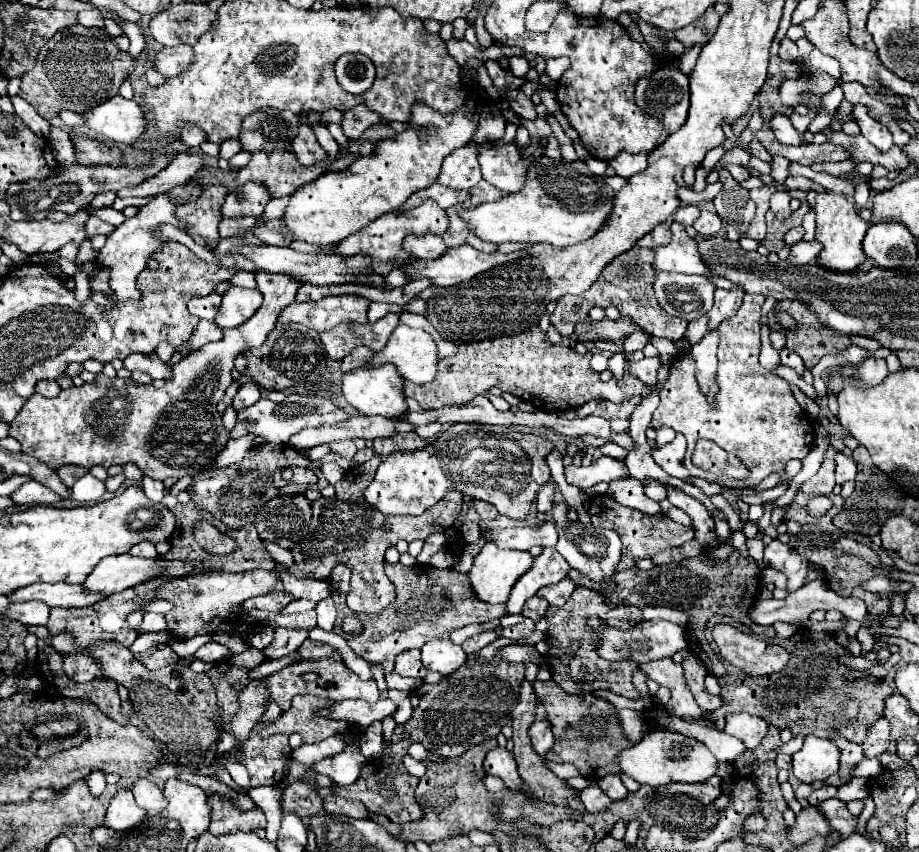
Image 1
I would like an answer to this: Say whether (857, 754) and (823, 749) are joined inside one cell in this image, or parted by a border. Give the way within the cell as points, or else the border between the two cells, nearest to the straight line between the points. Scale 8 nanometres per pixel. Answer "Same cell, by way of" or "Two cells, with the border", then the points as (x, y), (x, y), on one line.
Two cells, with the border (829, 739), (832, 742), (834, 742), (836, 746), (838, 746), (839, 753), (841, 753), (839, 773)

